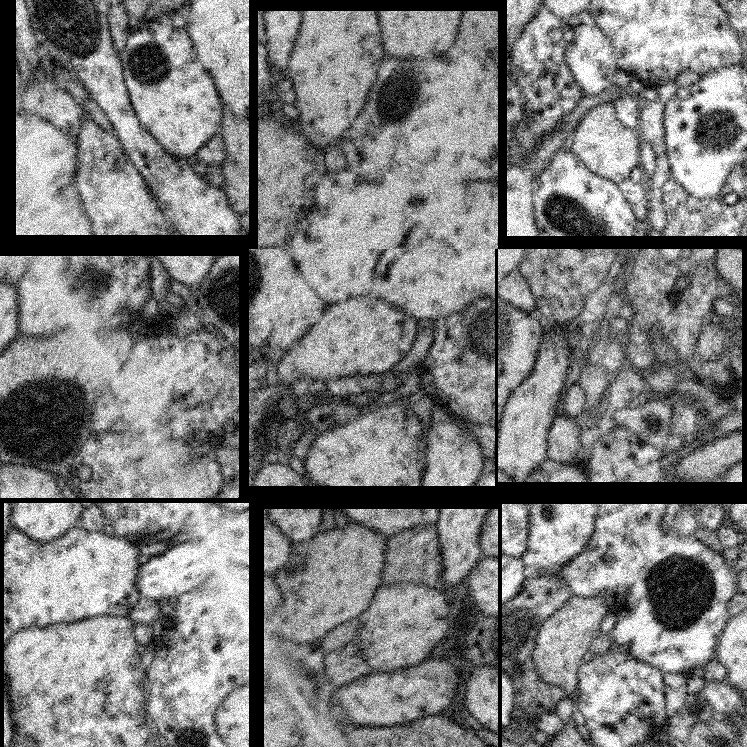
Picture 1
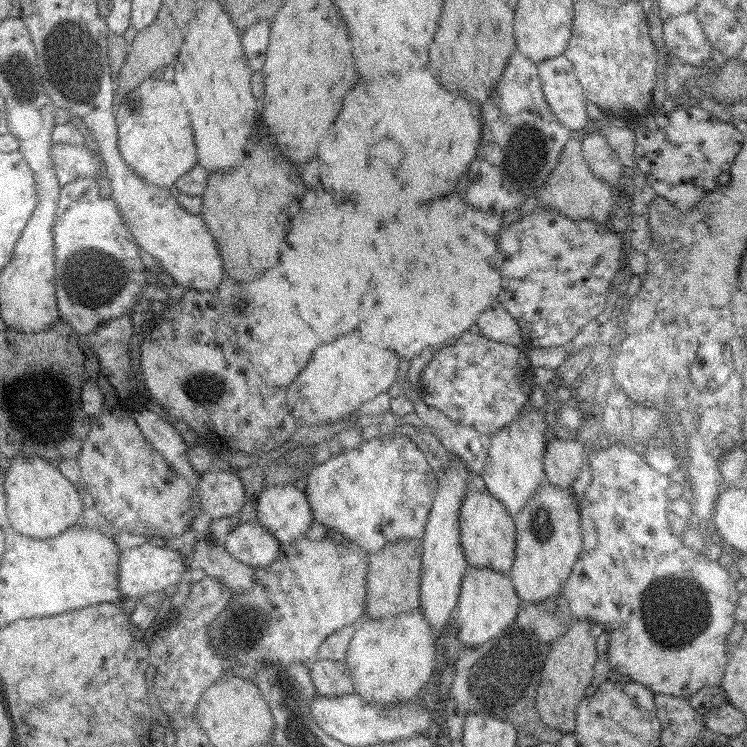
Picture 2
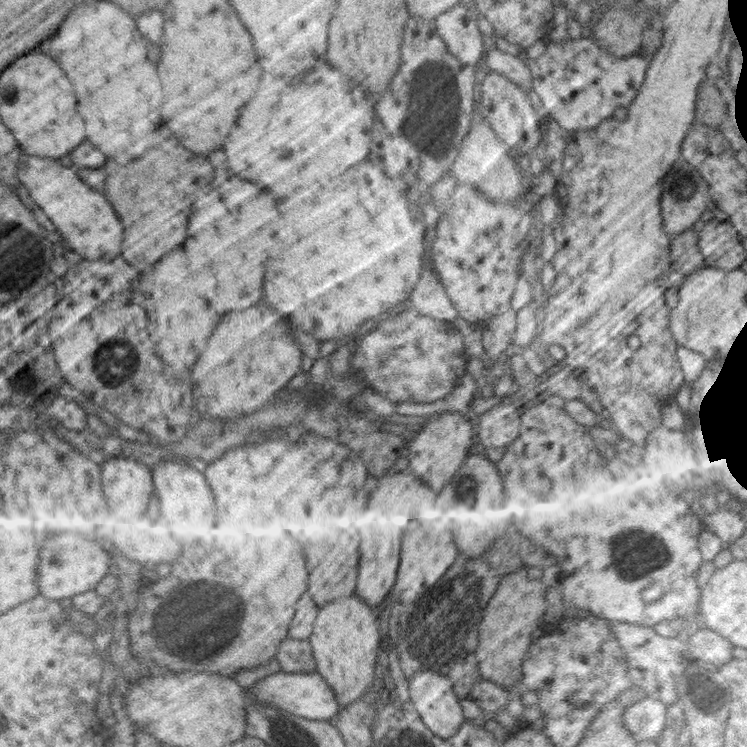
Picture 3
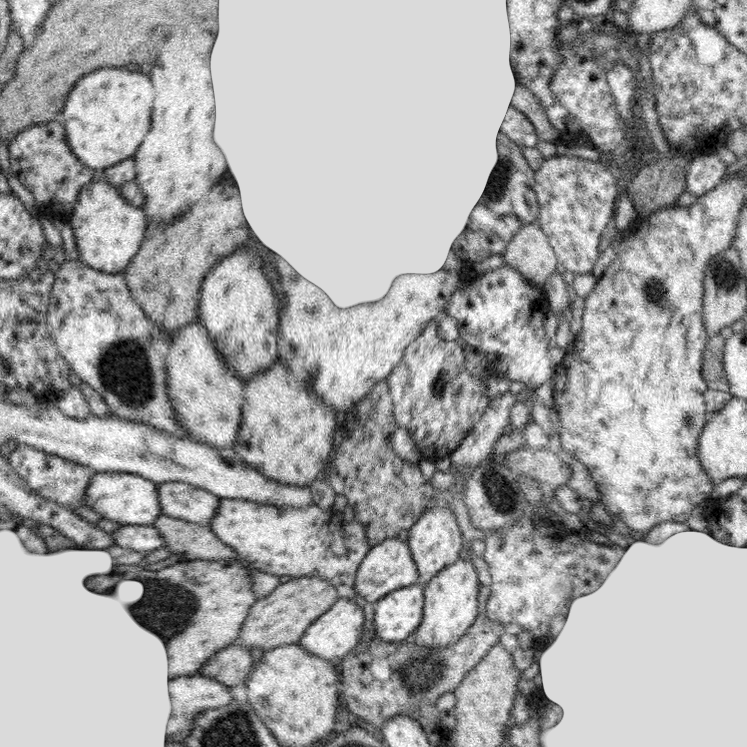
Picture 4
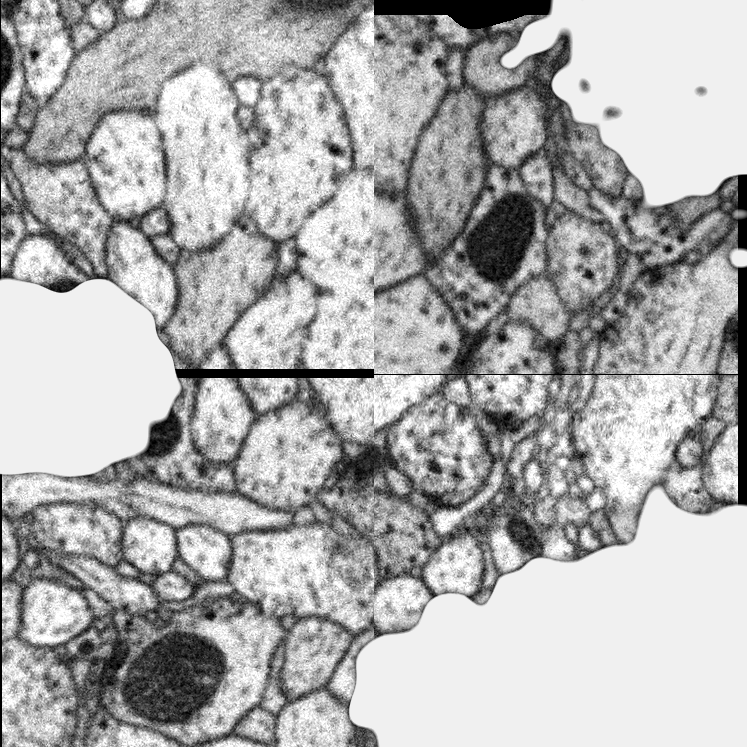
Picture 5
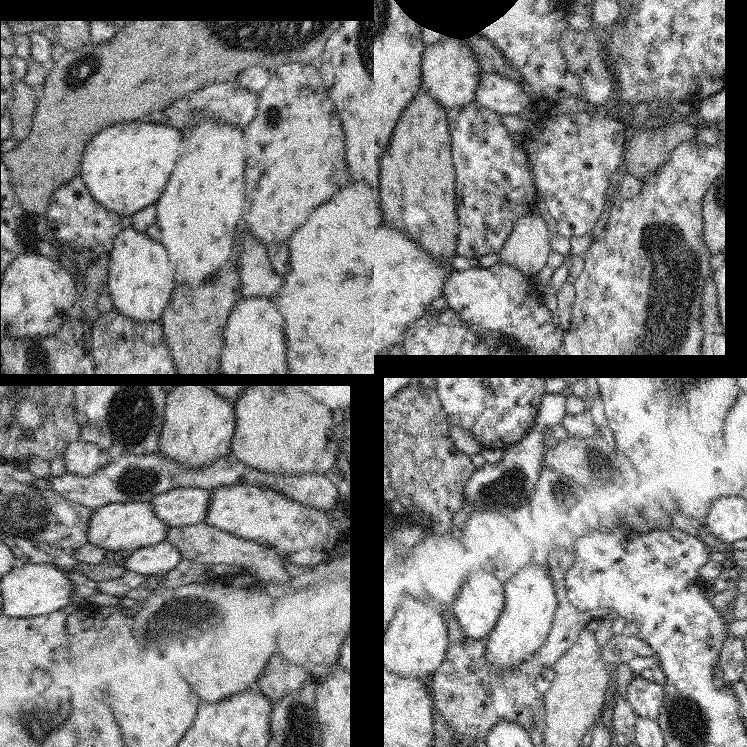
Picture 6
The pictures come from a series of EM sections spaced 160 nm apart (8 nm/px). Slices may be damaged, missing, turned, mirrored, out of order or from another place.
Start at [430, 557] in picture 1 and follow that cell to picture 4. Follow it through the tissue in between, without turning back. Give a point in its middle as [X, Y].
[281, 617]

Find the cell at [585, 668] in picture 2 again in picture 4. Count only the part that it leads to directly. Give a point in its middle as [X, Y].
[486, 699]

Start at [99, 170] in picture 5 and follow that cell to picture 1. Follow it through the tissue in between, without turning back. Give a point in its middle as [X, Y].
[173, 96]

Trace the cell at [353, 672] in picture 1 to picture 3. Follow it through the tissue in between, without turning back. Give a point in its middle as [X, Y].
[295, 656]

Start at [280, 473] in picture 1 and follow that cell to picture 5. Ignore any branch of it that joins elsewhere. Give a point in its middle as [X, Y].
[207, 551]

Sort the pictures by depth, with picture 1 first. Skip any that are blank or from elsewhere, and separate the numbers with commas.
1, 2, 3, 5, 4, 6

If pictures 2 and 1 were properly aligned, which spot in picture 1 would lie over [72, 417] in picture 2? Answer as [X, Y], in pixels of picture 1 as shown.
[66, 433]

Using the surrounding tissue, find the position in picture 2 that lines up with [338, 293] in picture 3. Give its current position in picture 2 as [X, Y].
[406, 328]

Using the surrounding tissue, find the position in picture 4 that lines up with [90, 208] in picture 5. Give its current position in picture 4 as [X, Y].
[67, 156]

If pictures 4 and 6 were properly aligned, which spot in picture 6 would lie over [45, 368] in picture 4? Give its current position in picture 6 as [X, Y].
[65, 426]

